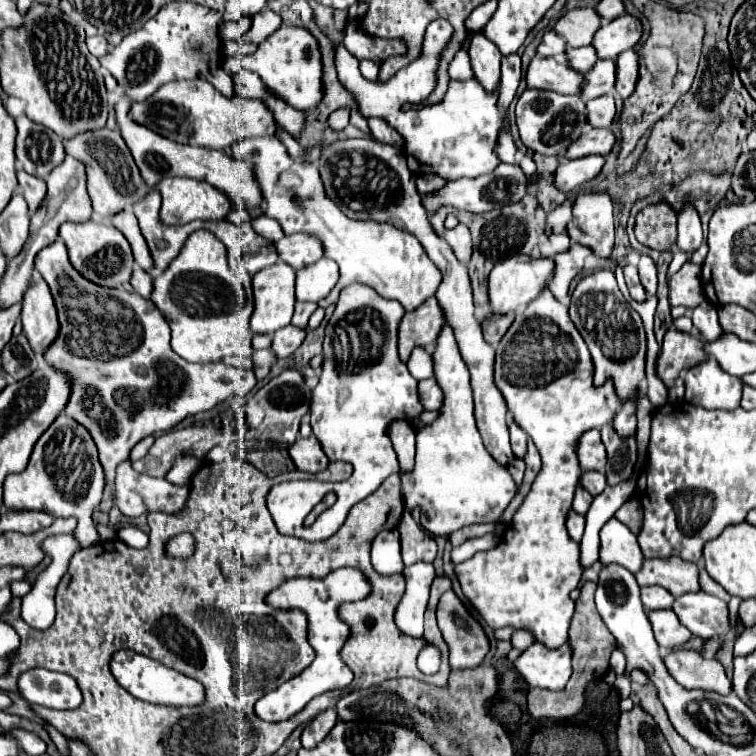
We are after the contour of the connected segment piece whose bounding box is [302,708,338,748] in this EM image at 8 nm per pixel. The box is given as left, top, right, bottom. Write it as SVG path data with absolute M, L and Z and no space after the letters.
M328 708L320 712L302 732L302 746L304 748L316 748L332 730L332 726L338 722L336 708Z

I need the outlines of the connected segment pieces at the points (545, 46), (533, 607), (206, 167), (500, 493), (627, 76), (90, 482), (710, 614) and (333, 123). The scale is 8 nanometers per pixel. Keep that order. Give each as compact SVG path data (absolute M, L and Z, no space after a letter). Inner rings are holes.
M548 30L542 38L542 44L538 46L540 56L564 56L566 52L566 42L560 38L554 30Z
M544 290L534 302L528 304L528 308L520 314L518 320L514 320L498 344L494 378L516 424L524 428L524 432L534 440L542 456L542 470L536 476L524 504L516 510L510 528L502 536L502 544L498 544L496 550L480 552L474 558L458 564L456 574L464 596L492 630L504 626L512 626L516 630L528 628L536 642L542 642L548 648L558 648L568 642L568 628L574 614L574 602L568 594L580 584L584 572L580 566L580 544L568 538L564 526L566 514L572 508L572 494L582 474L580 464L576 462L576 438L580 438L580 434L586 430L610 424L620 408L620 398L616 398L612 382L594 386L594 366L588 346L570 320L568 308L562 306L550 290Z
M122 96L116 104L114 104L114 112L116 112L116 122L120 126L120 134L126 142L126 146L132 152L132 158L140 170L140 176L144 176L144 182L148 184L148 188L154 188L160 182L160 176L188 176L188 178L196 178L196 180L206 180L208 184L216 186L218 190L226 192L234 202L242 200L246 202L246 206L256 206L262 200L258 182L254 178L252 166L238 162L236 158L218 152L218 150L206 150L206 148L194 148L194 146L184 146L184 144L176 144L152 130L148 130L146 126L134 122L128 114L130 114L130 98Z
M444 326L440 332L438 344L432 350L434 360L434 376L444 392L444 406L440 410L440 418L428 426L424 426L420 432L416 432L416 466L410 474L402 474L402 496L408 510L414 506L420 506L420 524L424 530L428 530L432 536L448 536L464 526L482 524L482 522L496 522L504 508L510 504L510 500L516 494L516 482L512 480L506 466L500 466L484 448L480 432L476 428L474 418L474 400L472 400L472 386L470 386L470 372L466 362L460 356L454 330L452 326Z
M626 50L616 58L616 92L622 100L632 96L632 90L636 90L636 78L638 78L638 54L634 50Z
M60 414L34 444L26 470L4 480L4 506L8 510L48 510L48 514L56 518L76 518L78 530L75 538L81 548L86 548L100 541L92 524L92 512L102 502L102 492L104 472L98 462L98 450L92 436L76 420ZM58 488L68 488L68 500Z
M706 592L676 598L674 612L694 636L700 636L704 640L726 638L728 634L732 634L728 602Z
M340 108L328 118L328 124L334 130L344 130L348 126L348 120L350 120L350 108Z

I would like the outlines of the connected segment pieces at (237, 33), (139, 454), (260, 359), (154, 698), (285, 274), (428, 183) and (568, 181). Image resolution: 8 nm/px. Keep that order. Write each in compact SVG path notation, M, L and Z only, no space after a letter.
M242 17L238 21L228 21L220 25L219 33L222 40L238 41L249 31L251 27L251 18Z
M146 436L144 440L140 440L134 448L132 448L132 454L130 454L130 460L134 462L134 460L140 460L140 458L144 458L146 456L146 452L150 450L150 446L154 444L154 436Z
M268 348L268 350L256 350L254 356L252 356L252 360L254 360L254 372L256 372L256 378L258 378L258 380L264 380L264 378L268 376L272 364L276 362L276 356L274 356L272 350Z
M118 650L112 658L110 658L110 672L116 678L116 682L128 690L132 696L140 698L140 700L148 700L154 704L170 704L170 706L196 706L204 702L204 688L200 682L178 674L176 670L148 658L142 656L134 650Z
M276 262L252 276L254 314L252 330L256 334L274 334L290 324L294 314L294 270L286 262Z
M435 174L416 176L416 188L420 194L425 194L442 188L446 180Z
M584 156L584 158L578 158L578 160L562 162L556 170L554 186L568 194L576 186L596 178L600 174L600 170L604 168L604 162L606 162L604 156Z

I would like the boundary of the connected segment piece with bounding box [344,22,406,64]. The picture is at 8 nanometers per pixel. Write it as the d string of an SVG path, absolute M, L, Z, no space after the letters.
M352 22L346 28L344 46L358 58L358 60L372 60L376 64L382 64L386 58L396 54L406 54L406 46L400 40L390 38L372 38L370 34L364 34L358 26L352 26Z

